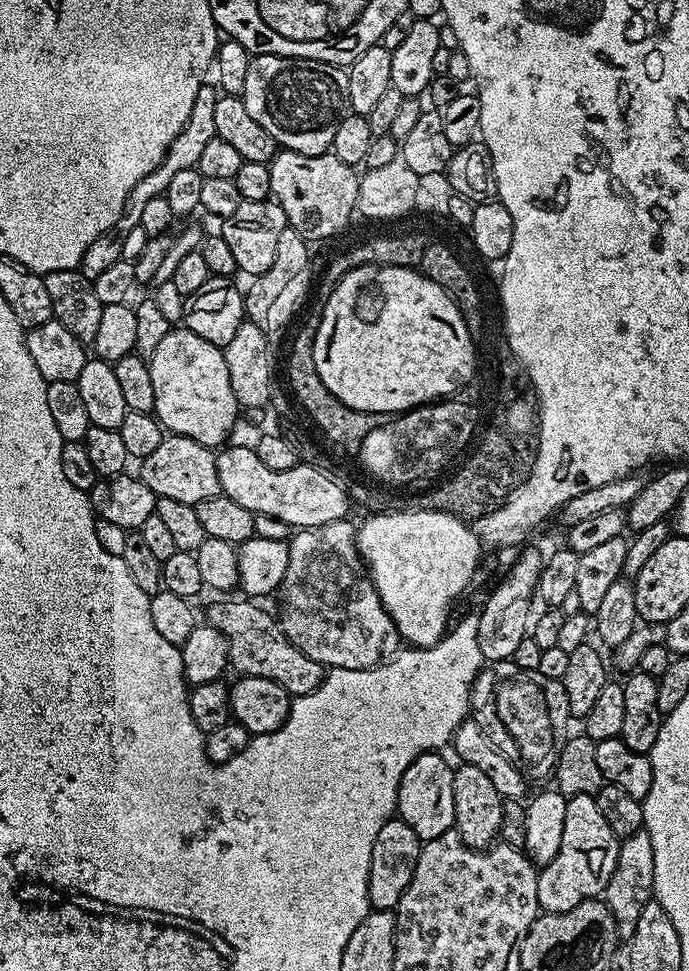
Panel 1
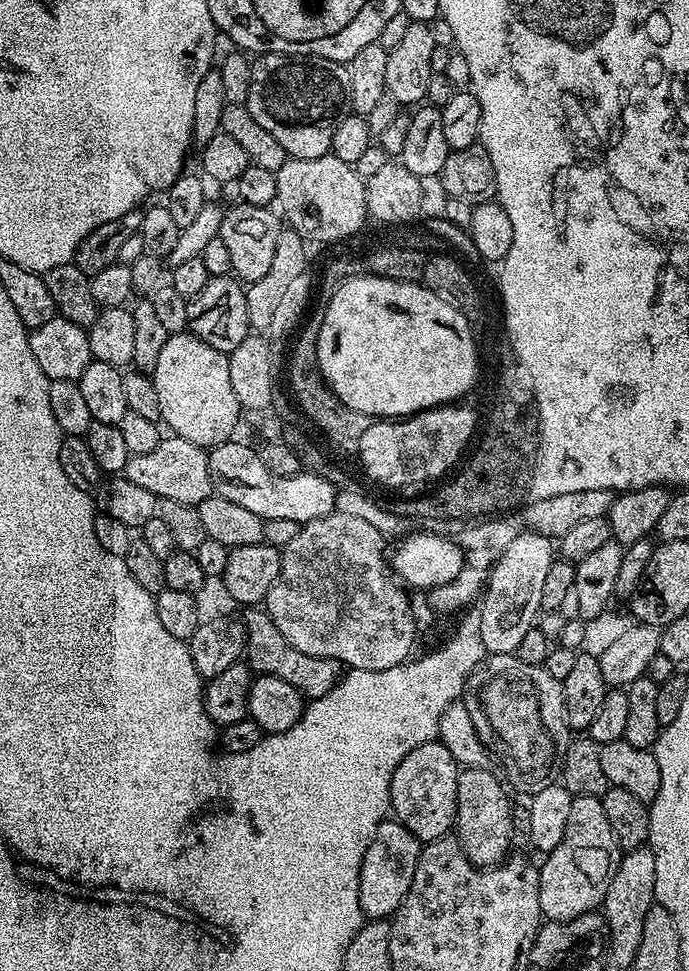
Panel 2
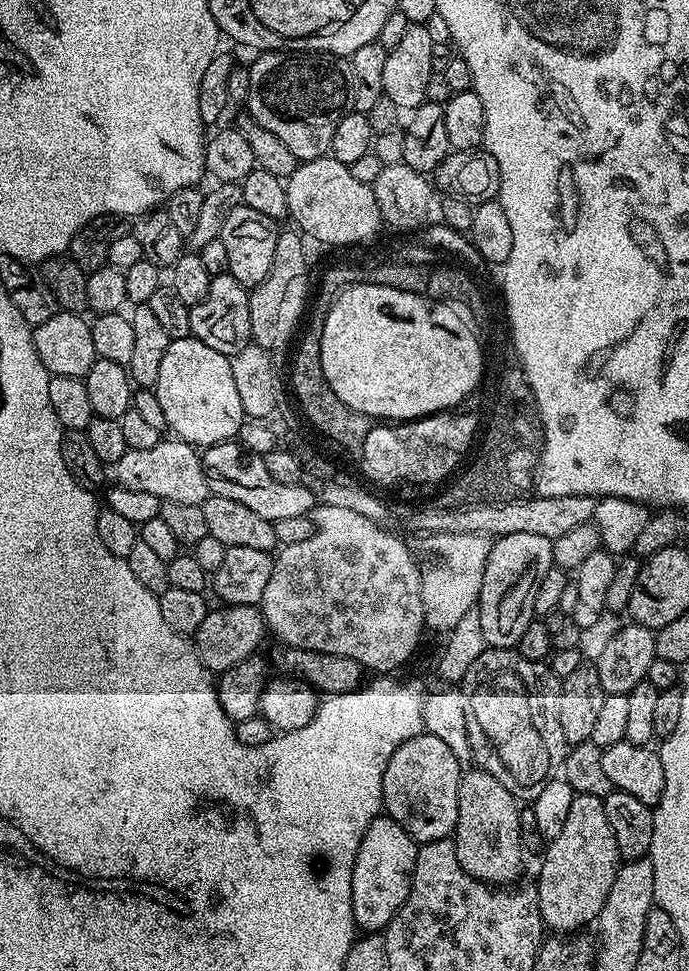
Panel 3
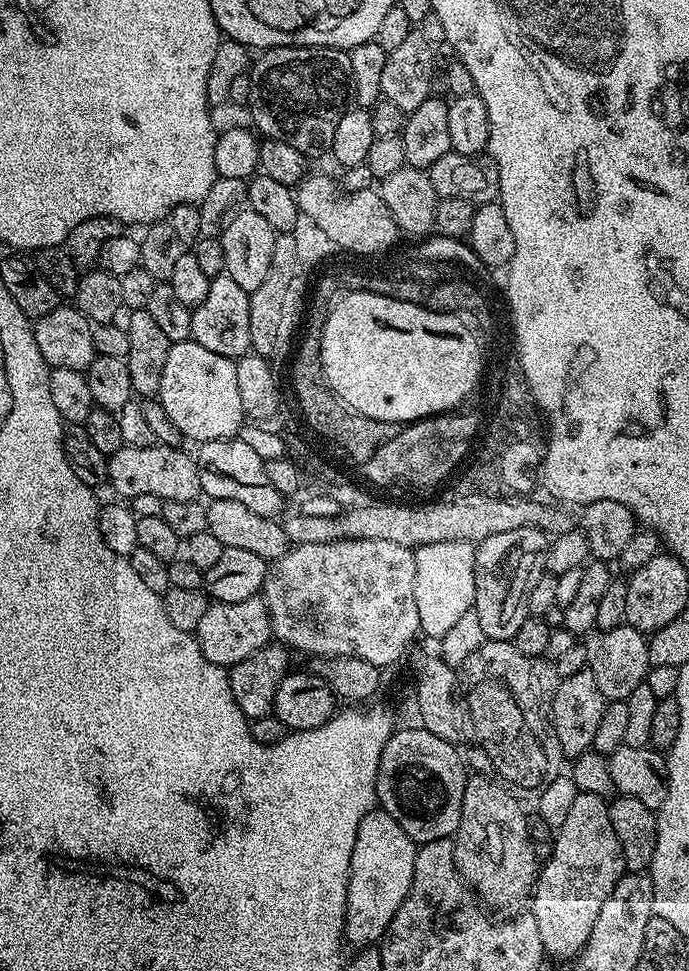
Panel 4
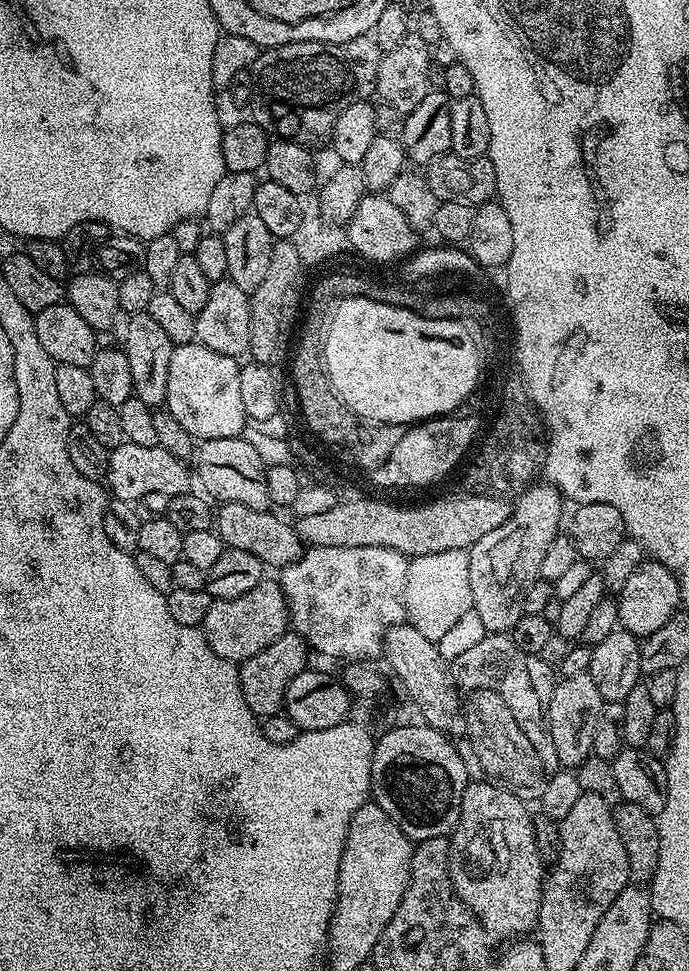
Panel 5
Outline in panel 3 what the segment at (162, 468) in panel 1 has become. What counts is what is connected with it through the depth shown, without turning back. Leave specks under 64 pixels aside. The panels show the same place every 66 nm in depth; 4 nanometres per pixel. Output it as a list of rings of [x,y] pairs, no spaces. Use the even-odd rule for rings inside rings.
[[[162,438],[150,450],[129,448],[114,465],[115,483],[126,490],[143,490],[170,504],[203,505],[210,495],[201,453],[179,438]]]

